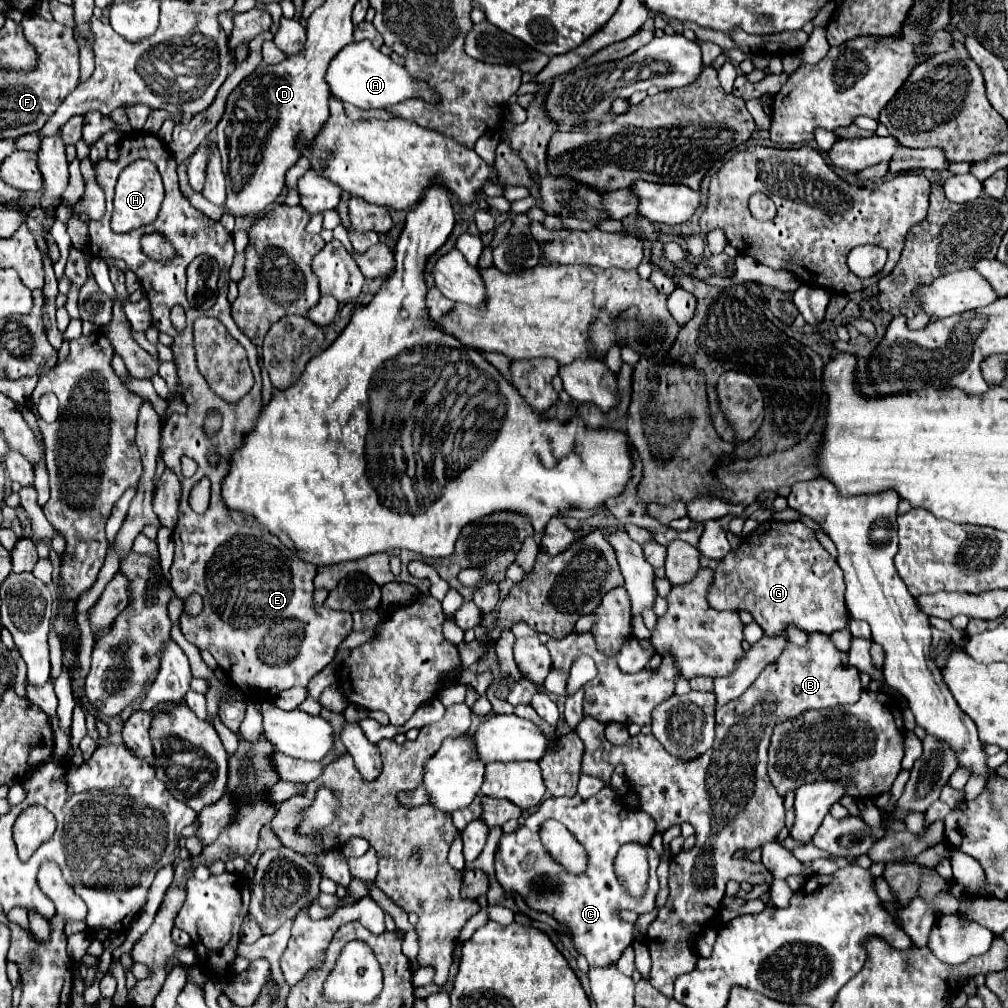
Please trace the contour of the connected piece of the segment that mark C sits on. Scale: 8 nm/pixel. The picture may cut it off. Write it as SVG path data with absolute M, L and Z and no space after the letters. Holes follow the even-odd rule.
M601 788L589 800L583 800L579 796L549 798L539 806L535 814L531 814L525 820L525 824L519 830L501 836L495 852L495 880L501 884L507 898L511 898L513 894L521 894L521 898L531 910L545 912L553 916L557 922L565 924L573 938L575 950L587 958L591 968L603 968L615 964L625 952L625 948L633 942L633 924L623 922L619 912L651 912L655 908L655 896L659 890L655 870L659 866L659 856L649 846L653 832L655 822L651 820L651 816L647 816L641 810L631 810L623 806L611 788ZM547 816L565 824L565 828L569 828L569 832L577 836L577 842L585 848L589 860L587 872L547 872L547 848L539 840L539 830ZM631 840L643 842L647 846L649 856L649 884L647 892L639 898L629 896L625 886L615 876L613 868L617 850Z

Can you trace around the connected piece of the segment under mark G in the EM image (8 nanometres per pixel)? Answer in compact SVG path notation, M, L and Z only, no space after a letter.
M767 520L761 522L757 530L749 534L749 538L743 538L737 550L731 550L727 556L721 558L719 566L715 568L713 584L709 588L709 606L719 612L747 610L769 638L785 634L789 626L795 626L807 634L811 632L833 634L845 628L849 620L843 594L845 594L843 572L839 564L829 556L829 552L819 544L813 530L809 530L801 522Z

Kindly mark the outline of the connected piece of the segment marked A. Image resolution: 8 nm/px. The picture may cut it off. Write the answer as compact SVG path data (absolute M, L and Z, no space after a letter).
M363 40L359 44L353 42L347 48L343 48L329 62L325 82L329 84L329 92L335 98L349 102L357 108L387 108L411 98L419 98L429 104L439 104L437 92L433 92L425 82L409 76L405 66L399 66L389 56L381 54L369 44L369 40Z

